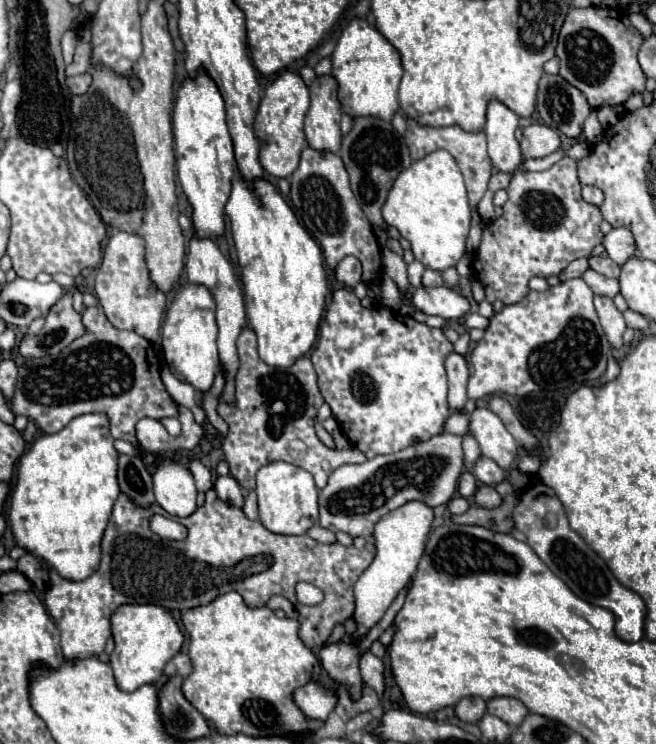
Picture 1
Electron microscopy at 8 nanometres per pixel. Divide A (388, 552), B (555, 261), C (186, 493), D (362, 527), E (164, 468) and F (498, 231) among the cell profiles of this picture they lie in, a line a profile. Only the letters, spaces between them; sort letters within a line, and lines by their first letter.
A
B F
C E
D

